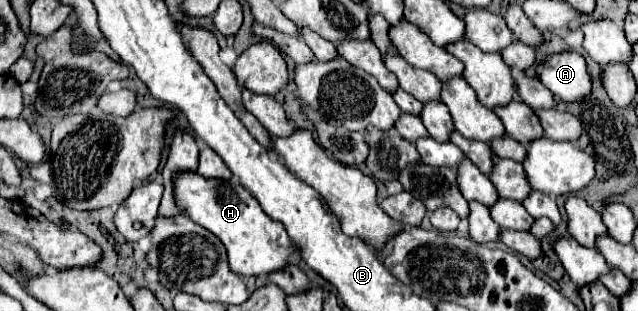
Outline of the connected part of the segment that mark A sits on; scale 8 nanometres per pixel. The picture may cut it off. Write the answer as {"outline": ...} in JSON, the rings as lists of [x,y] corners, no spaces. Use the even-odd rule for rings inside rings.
{"outline":[[[561,52],[561,54],[553,54],[545,64],[537,66],[537,76],[541,78],[541,82],[553,92],[553,96],[557,96],[563,102],[579,102],[583,100],[587,94],[591,94],[593,84],[591,84],[591,74],[587,70],[585,58],[577,52]]]}

